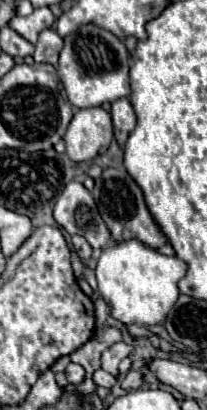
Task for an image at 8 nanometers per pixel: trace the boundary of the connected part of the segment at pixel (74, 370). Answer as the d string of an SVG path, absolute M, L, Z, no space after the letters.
M71 362L71 364L65 368L65 376L67 376L67 380L69 380L71 384L77 384L77 382L83 380L85 370L83 370L79 364L73 364L73 362Z

